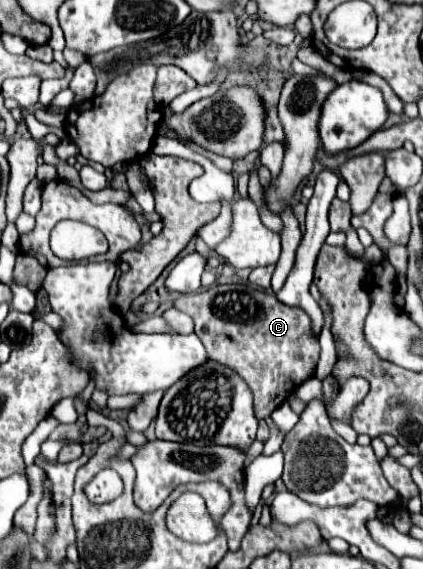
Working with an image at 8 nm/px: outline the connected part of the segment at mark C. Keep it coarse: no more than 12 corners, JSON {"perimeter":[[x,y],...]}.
{"perimeter":[[252,284],[178,296],[268,418],[306,382],[308,314]]}

